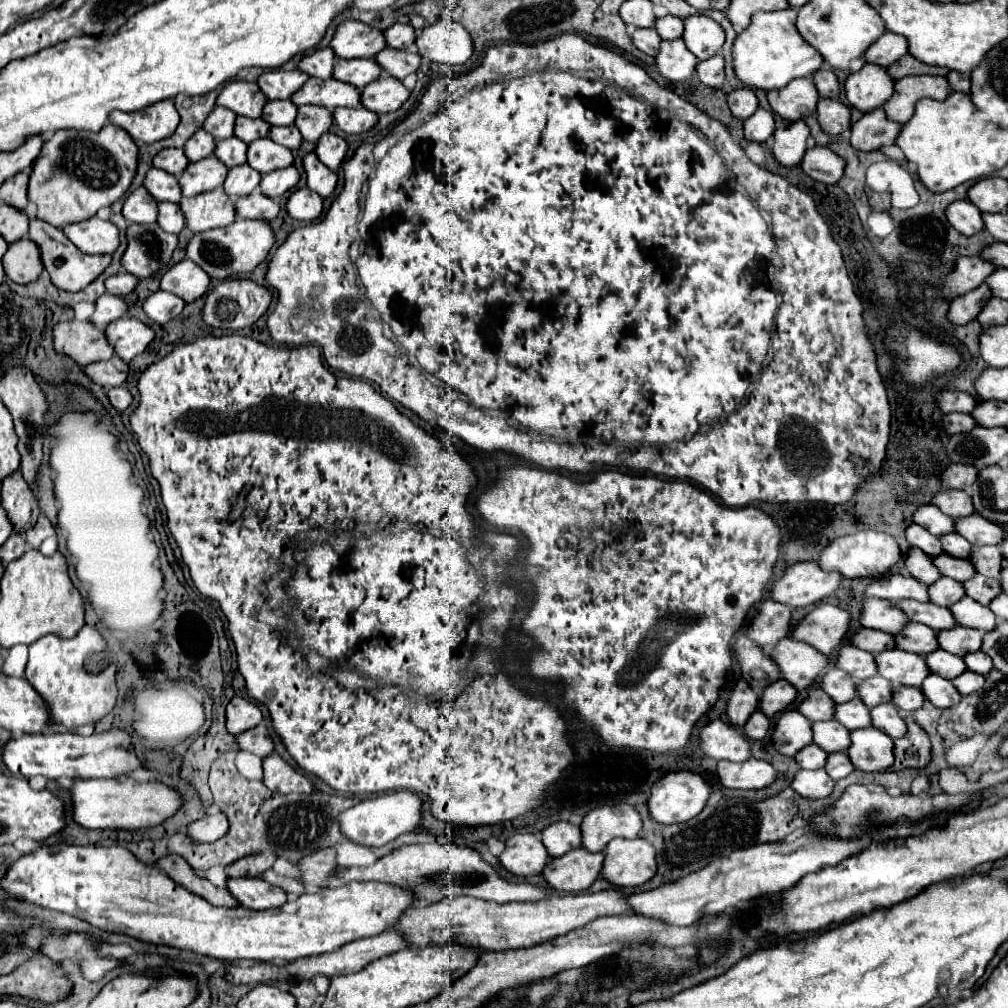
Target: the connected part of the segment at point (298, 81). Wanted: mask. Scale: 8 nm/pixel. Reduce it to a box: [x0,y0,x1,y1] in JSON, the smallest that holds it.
[258,69,308,99]

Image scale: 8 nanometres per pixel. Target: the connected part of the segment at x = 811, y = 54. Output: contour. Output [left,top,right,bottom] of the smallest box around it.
[732,9,824,89]

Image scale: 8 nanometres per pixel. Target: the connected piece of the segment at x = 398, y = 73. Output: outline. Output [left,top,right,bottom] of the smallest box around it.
[374,47,422,79]

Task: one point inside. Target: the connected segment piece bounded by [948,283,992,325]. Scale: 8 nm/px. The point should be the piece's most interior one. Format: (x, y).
(966, 307)

